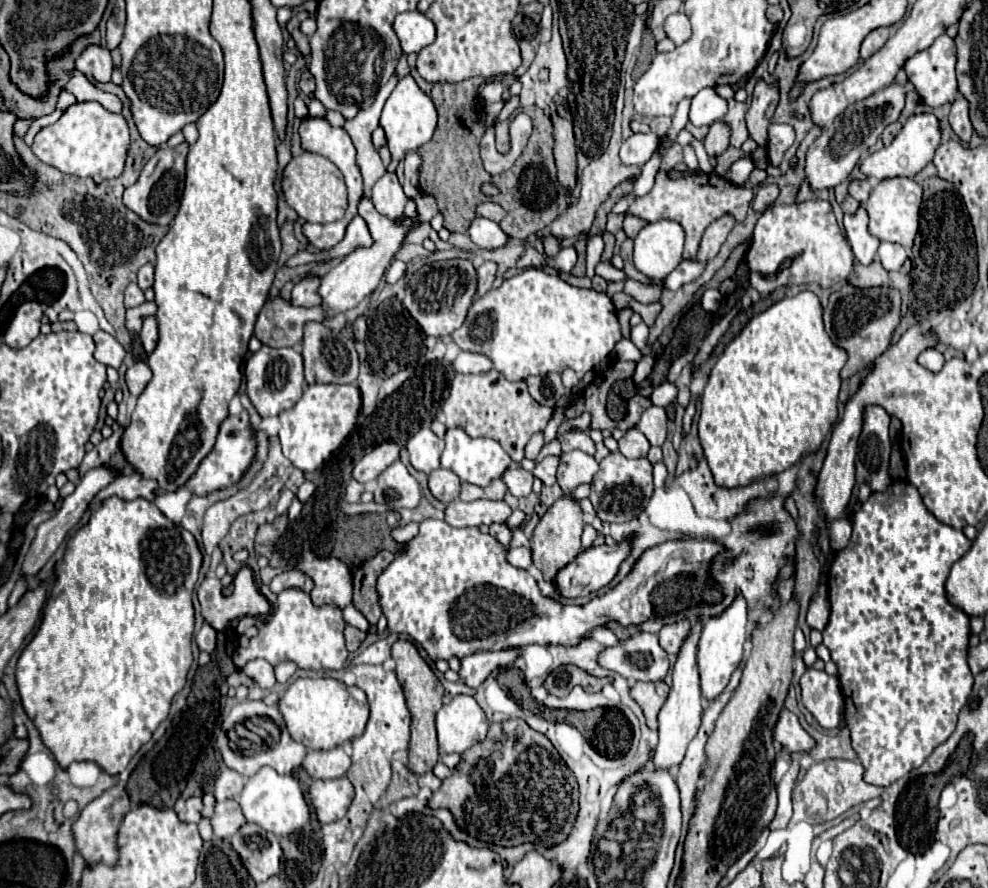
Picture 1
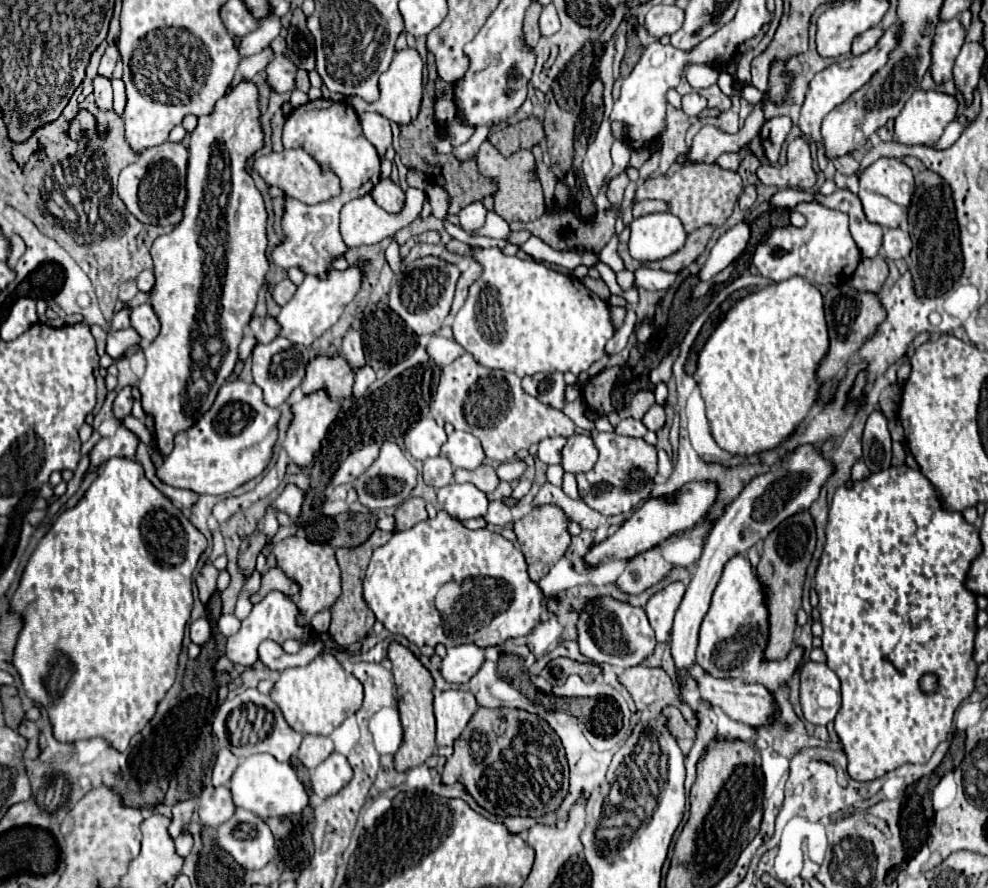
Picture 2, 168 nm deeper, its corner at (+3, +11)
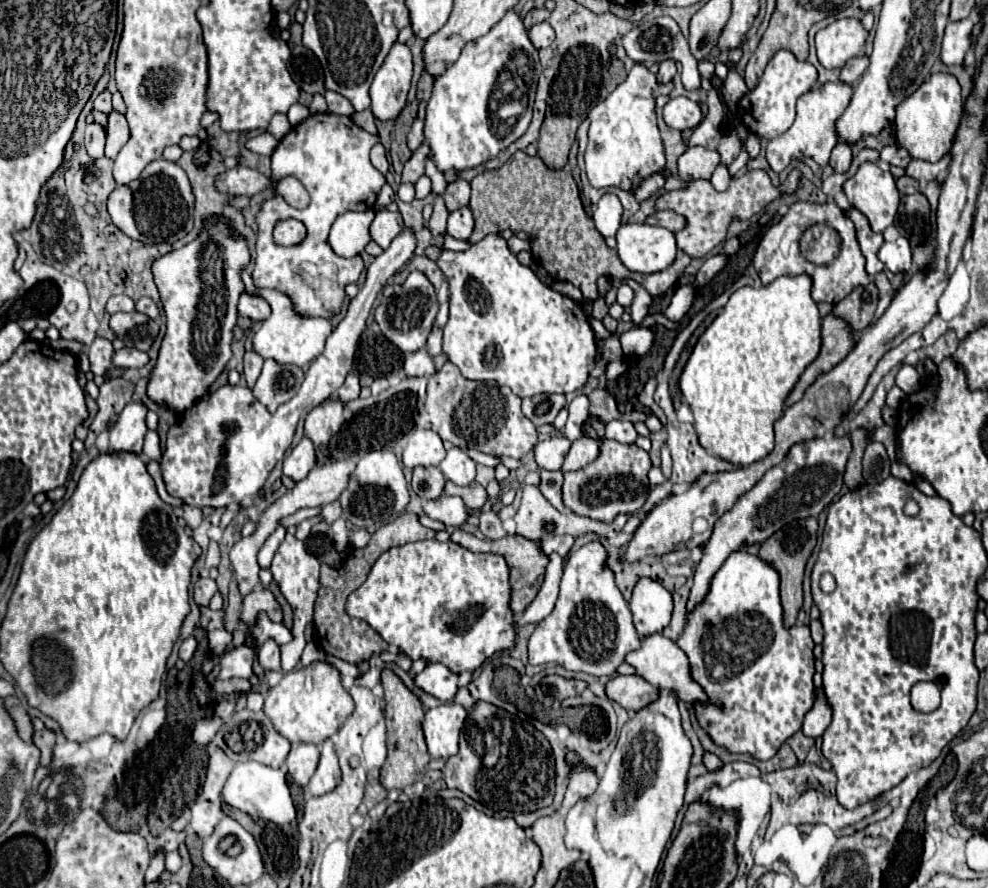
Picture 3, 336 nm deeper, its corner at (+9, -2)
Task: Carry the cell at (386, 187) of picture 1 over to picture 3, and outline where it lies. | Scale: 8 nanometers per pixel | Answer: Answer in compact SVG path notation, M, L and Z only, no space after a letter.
M377 212L375 220L371 224L371 238L381 246L387 248L391 244L391 240L403 230L403 218L399 212Z

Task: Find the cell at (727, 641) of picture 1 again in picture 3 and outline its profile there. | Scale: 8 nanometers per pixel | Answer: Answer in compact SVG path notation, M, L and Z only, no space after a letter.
M745 550L733 552L729 554L729 558L725 560L725 564L715 572L713 580L711 580L711 588L709 594L705 596L705 600L701 602L701 606L697 606L689 616L687 616L687 624L683 634L677 640L677 646L689 656L689 664L691 664L691 674L693 678L703 686L703 690L707 692L711 704L709 706L695 706L699 724L709 732L709 736L713 738L715 744L725 746L731 752L739 752L739 754L751 754L759 760L769 760L775 756L775 752L779 750L779 746L801 728L805 710L809 710L809 706L813 704L813 674L815 674L815 666L813 666L813 640L809 634L807 626L793 626L793 628L785 628L783 626L783 616L781 616L781 600L779 600L779 578L777 578L777 570L773 570L767 562L761 562L759 556L751 556Z

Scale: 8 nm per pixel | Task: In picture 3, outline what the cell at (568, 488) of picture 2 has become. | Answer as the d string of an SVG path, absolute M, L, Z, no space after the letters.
M541 470L541 486L539 486L539 490L543 492L543 496L557 510L565 510L561 488L563 488L563 472L547 472L547 470Z

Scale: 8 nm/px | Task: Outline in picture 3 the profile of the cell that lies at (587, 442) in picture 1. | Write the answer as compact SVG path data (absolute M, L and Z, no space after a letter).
M445 362L441 370L437 370L427 384L427 398L421 410L419 424L429 428L441 436L441 440L449 440L453 446L459 448L473 448L483 454L497 454L497 456L511 456L523 458L527 452L533 450L537 444L537 428L535 424L521 412L521 398L515 396L507 386L497 386L495 382L473 382L461 376L459 368L453 362Z

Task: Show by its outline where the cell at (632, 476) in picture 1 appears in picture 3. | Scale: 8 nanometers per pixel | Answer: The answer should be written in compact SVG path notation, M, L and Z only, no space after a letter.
M603 440L595 462L577 472L565 472L563 502L579 516L587 516L609 524L619 514L635 514L643 508L649 496L649 480L647 480L649 470L651 470L649 454L639 446L635 444L627 446L613 440Z

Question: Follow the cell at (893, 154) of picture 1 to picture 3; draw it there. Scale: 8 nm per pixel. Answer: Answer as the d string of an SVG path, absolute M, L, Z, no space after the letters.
M933 74L927 82L919 86L903 104L897 106L895 118L895 138L897 144L907 148L913 158L939 162L951 150L951 138L959 126L963 114L961 102L961 86L949 74Z

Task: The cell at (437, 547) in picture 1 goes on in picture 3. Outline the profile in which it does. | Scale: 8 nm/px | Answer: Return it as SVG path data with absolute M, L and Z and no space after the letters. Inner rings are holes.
M421 540L383 552L367 574L367 580L347 598L347 614L365 620L389 646L401 648L411 660L427 658L429 662L441 662L455 674L477 670L495 652L509 650L517 642L509 566L505 558L471 552L455 542L443 544L437 540ZM457 614L463 616L459 630L449 626Z

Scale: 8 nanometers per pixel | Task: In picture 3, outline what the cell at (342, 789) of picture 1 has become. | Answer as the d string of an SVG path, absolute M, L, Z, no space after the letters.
M325 740L321 744L319 766L309 780L309 792L313 796L323 796L327 792L333 792L339 782L341 782L341 770L339 770L339 764L337 764L337 756L333 752L331 740Z

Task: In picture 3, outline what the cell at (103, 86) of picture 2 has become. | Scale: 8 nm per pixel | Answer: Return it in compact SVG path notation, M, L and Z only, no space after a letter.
M99 122L87 124L85 130L85 148L89 152L91 158L99 158L103 156L103 148L105 148L105 130Z

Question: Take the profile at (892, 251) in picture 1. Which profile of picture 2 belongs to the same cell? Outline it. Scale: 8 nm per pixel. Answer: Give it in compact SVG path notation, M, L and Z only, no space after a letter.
M885 229L883 233L883 251L887 259L905 259L911 253L911 237L903 229Z

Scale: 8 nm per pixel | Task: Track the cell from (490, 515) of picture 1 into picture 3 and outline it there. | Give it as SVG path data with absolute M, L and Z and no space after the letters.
M443 494L441 498L425 502L423 510L429 518L443 522L447 528L459 528L463 524L473 524L473 526L479 524L478 516L467 512L467 506L459 496L445 496Z

